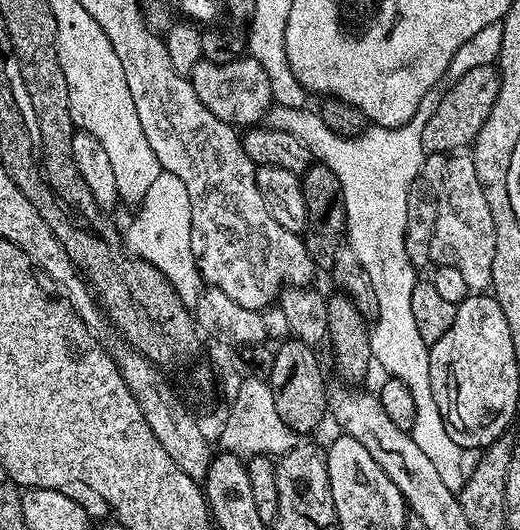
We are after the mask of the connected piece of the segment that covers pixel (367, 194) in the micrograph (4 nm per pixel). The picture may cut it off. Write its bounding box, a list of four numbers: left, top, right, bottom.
[265,89,467,493]

